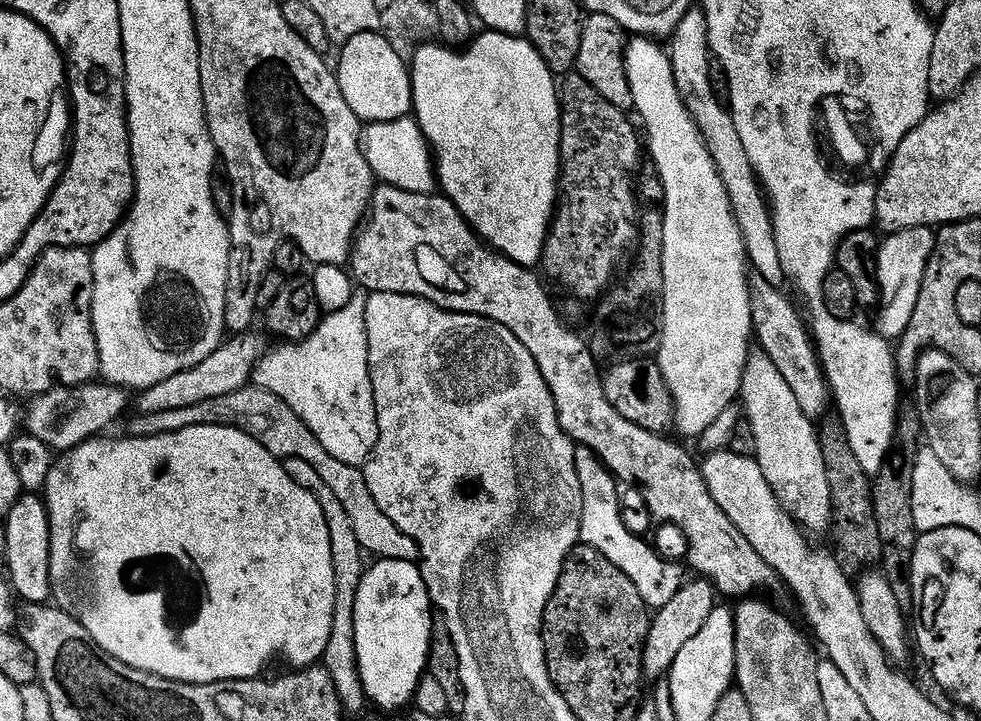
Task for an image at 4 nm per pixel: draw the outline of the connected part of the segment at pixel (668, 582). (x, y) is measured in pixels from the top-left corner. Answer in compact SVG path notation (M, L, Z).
M577 447L574 454L574 462L578 470L578 486L582 486L582 518L580 519L580 539L579 543L594 546L634 586L638 586L638 594L642 594L645 604L649 609L661 608L679 590L682 577L680 568L676 564L671 564L668 560L663 560L650 545L644 540L639 540L630 529L624 525L624 520L620 517L620 504L616 501L617 481L611 472L596 459L596 456L588 448Z

